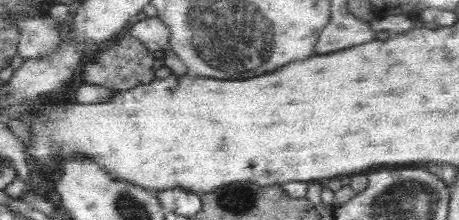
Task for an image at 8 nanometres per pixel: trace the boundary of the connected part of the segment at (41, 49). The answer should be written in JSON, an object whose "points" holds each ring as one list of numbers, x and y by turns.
{"points":[[51,16,26,17,19,22,17,56,24,60,51,57,62,40,58,26]]}

